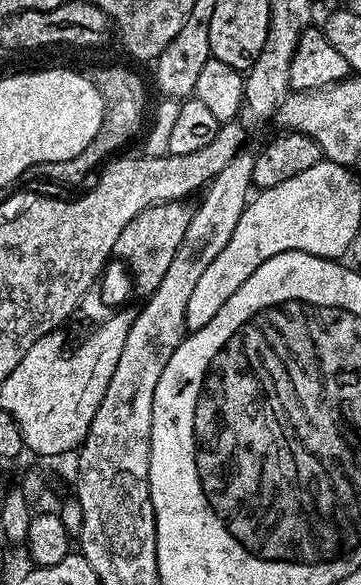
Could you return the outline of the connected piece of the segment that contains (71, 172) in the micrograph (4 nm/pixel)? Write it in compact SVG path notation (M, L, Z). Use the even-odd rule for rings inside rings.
M99 68L93 72L93 79L103 99L101 130L95 132L95 137L88 140L87 145L80 148L77 155L66 157L61 162L34 165L34 175L43 176L47 172L48 178L55 184L79 184L91 171L94 173L108 157L123 150L118 148L125 147L138 134L139 127L141 132L144 127L143 111L147 108L147 92L143 89L142 78L131 68Z

